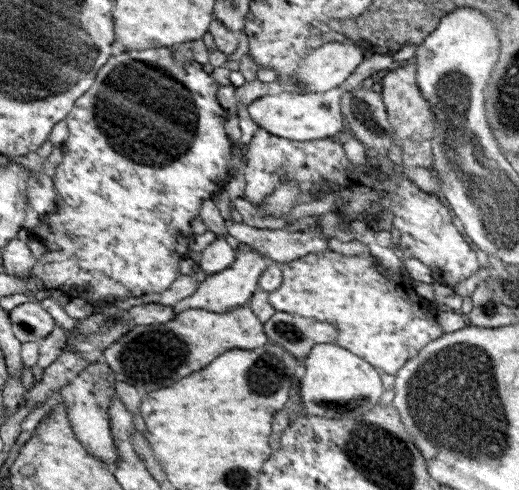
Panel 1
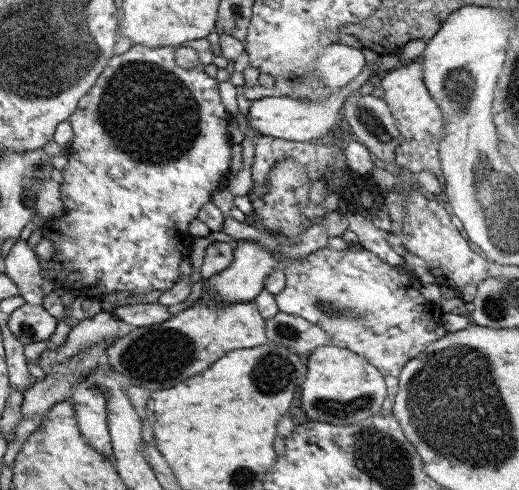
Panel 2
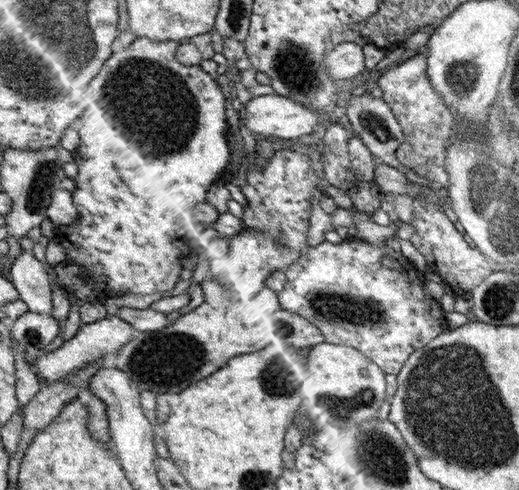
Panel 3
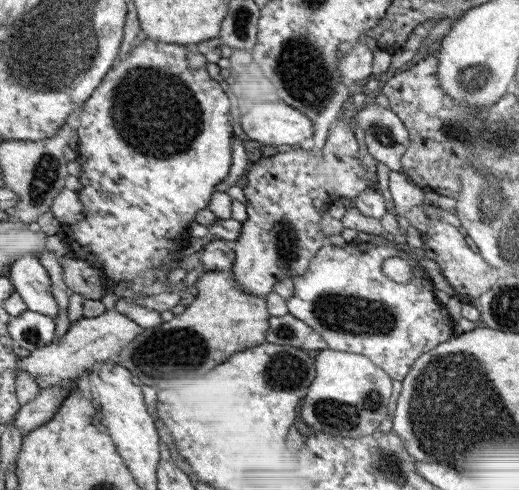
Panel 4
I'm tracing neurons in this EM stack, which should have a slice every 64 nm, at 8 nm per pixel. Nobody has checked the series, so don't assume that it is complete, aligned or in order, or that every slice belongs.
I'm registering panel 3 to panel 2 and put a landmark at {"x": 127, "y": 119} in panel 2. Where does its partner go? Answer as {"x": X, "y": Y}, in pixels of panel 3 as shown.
{"x": 123, "y": 115}

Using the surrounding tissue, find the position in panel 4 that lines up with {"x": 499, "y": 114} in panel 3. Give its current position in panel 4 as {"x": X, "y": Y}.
{"x": 502, "y": 118}

